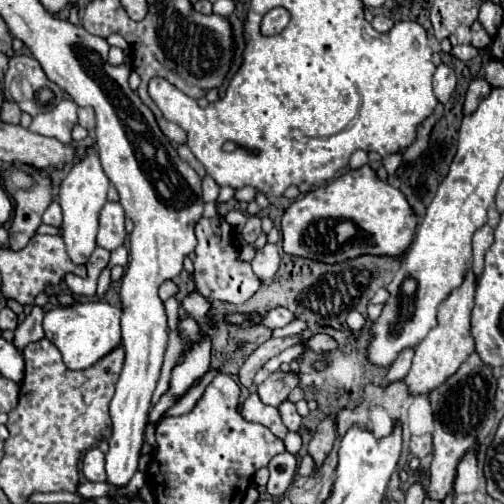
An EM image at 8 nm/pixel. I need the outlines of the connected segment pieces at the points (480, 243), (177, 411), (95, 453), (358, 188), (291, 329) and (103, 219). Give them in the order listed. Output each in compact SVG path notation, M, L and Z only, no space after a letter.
M486 224L482 228L478 228L472 236L472 252L474 252L474 266L472 266L472 272L476 278L480 278L482 274L482 268L484 268L484 254L486 250L492 246L494 242L494 230Z
M216 370L208 372L208 374L200 380L200 384L198 384L198 386L192 386L164 416L182 416L182 414L188 414L188 410L192 410L192 406L196 404L196 398L200 398L200 394L204 392L204 386L206 386L208 382L212 382L214 374L218 374L218 372L216 372Z
M90 448L82 460L82 472L90 482L106 482L104 454L100 448Z
M362 166L292 202L282 216L280 232L286 254L338 264L366 254L402 258L414 240L416 224L418 216L406 196L380 180L370 166Z
M296 320L284 328L276 328L274 336L290 336L290 334L302 334L306 330L306 322L304 320Z
M106 202L100 212L100 228L98 228L98 246L106 250L114 250L122 246L126 238L124 230L124 208L118 202Z

